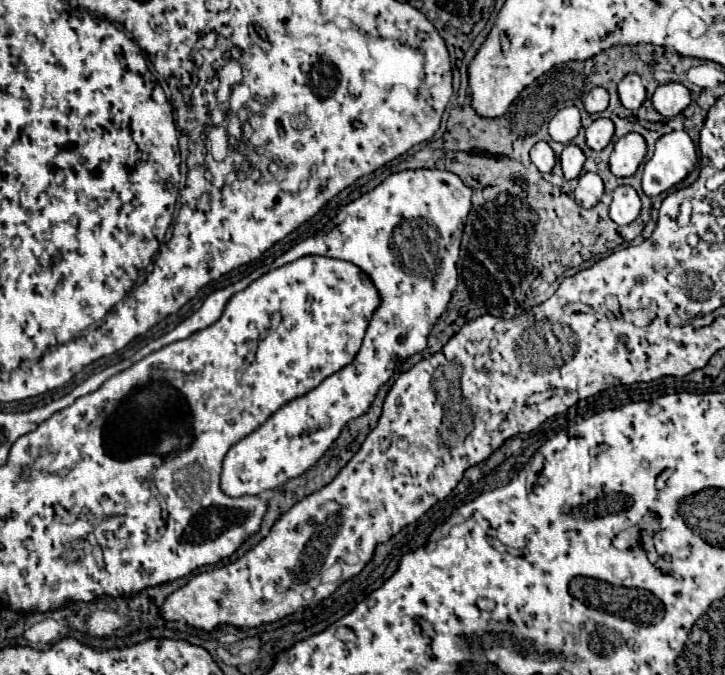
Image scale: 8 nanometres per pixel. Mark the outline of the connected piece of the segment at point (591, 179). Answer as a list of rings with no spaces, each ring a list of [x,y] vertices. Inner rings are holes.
[[[583,173],[579,177],[579,185],[575,189],[575,201],[577,205],[591,209],[595,207],[603,197],[603,181],[597,173]]]

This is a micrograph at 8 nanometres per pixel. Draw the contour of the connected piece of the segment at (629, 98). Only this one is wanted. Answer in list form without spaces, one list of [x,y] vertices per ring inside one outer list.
[[[635,73],[625,75],[623,81],[619,83],[619,97],[621,97],[623,107],[639,109],[641,103],[645,101],[645,87],[643,87],[641,77]]]

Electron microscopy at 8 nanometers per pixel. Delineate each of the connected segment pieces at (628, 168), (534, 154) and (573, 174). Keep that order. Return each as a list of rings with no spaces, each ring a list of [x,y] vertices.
[[[629,133],[613,147],[609,167],[615,177],[631,177],[647,153],[645,139],[639,133]]]
[[[539,141],[531,149],[531,161],[535,163],[535,167],[541,173],[549,173],[553,169],[553,165],[555,165],[555,153],[545,141]]]
[[[569,143],[565,145],[563,153],[561,153],[561,165],[563,165],[563,173],[567,179],[577,179],[581,175],[581,169],[583,169],[583,163],[585,163],[585,155],[583,151]]]

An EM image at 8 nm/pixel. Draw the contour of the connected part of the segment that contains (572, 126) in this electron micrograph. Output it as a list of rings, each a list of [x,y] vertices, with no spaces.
[[[577,107],[561,109],[549,123],[549,135],[553,141],[569,143],[581,129],[581,117]]]

